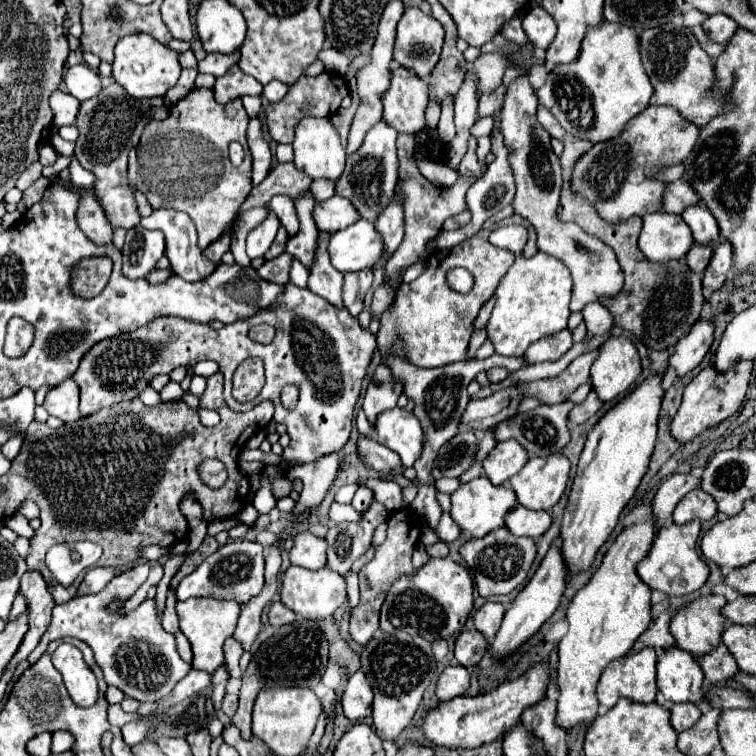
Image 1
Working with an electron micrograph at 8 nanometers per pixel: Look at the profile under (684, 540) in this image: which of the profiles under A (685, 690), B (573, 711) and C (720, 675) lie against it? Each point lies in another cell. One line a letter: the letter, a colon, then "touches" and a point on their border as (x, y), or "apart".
A: apart
B: touches (642, 561)
C: apart

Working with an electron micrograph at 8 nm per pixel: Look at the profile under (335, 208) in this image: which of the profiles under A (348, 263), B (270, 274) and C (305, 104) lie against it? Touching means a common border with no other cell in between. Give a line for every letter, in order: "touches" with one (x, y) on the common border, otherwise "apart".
A: touches (345, 227)
B: apart
C: apart

